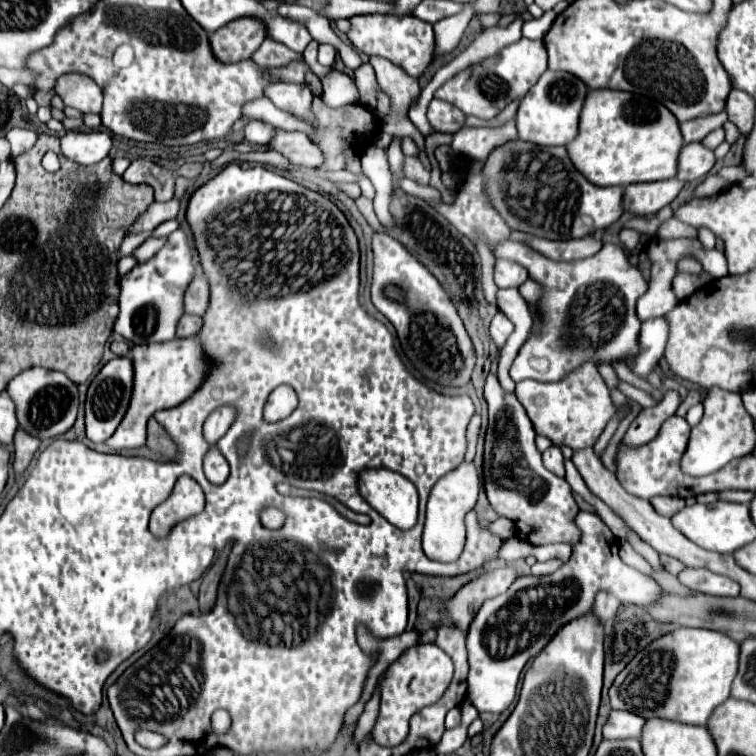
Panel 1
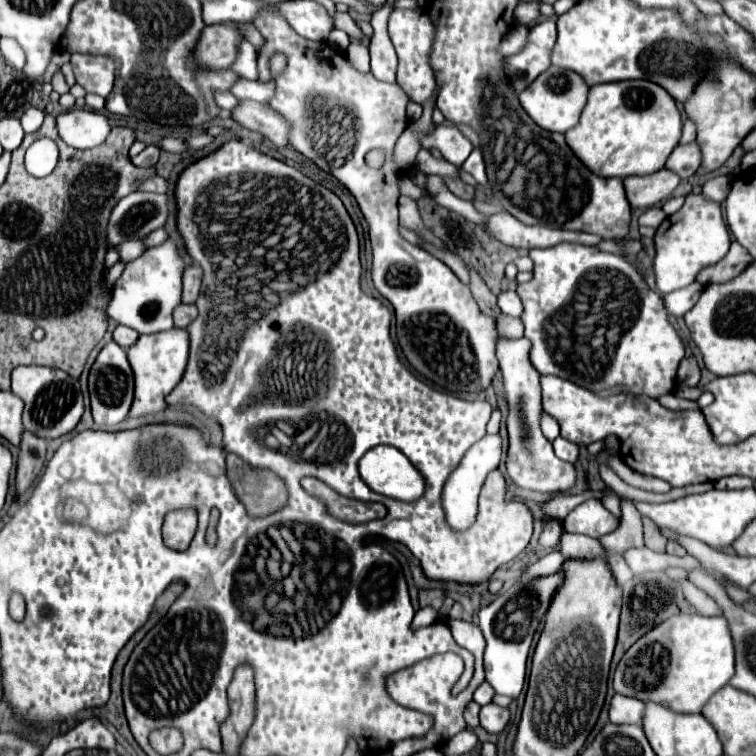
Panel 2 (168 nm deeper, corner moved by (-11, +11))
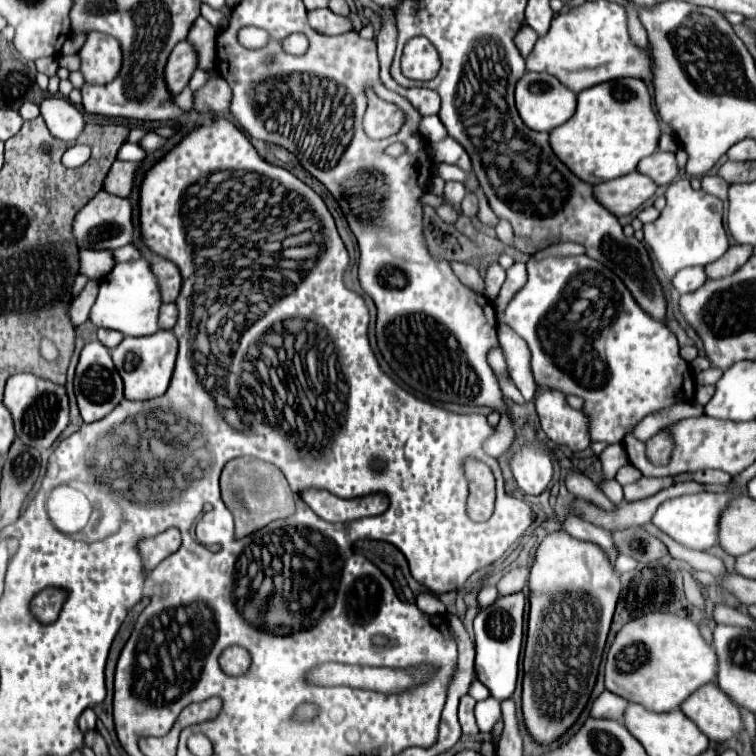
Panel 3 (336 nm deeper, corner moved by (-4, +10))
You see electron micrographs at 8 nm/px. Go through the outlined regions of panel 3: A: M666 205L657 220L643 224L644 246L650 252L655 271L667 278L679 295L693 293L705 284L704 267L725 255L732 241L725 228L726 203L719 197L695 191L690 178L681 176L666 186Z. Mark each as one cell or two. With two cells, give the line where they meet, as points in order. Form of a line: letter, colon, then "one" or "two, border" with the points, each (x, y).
A: two, border (703, 268), (699, 265), (686, 266), (670, 281)

